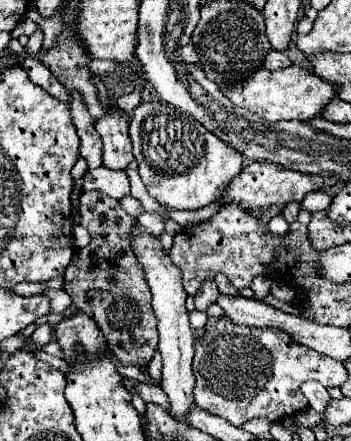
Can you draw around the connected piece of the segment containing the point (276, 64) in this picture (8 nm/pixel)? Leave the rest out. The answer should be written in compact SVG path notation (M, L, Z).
M271 50L267 56L265 56L265 68L275 72L275 70L281 70L281 68L287 68L291 66L291 60L283 54L283 52L277 52L277 50Z

